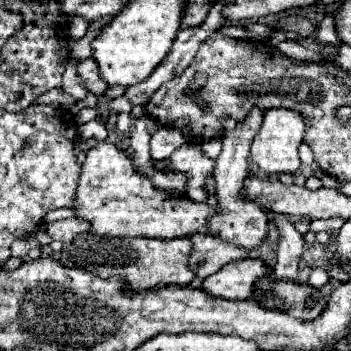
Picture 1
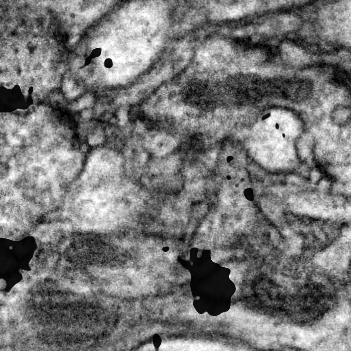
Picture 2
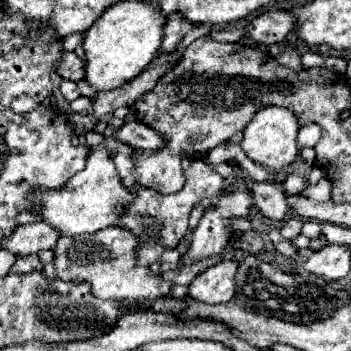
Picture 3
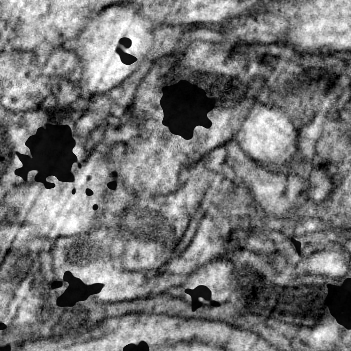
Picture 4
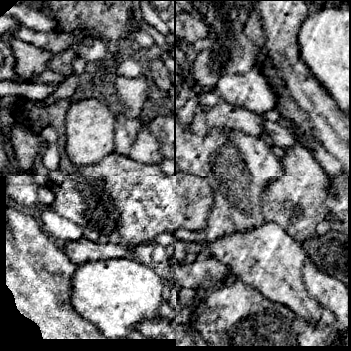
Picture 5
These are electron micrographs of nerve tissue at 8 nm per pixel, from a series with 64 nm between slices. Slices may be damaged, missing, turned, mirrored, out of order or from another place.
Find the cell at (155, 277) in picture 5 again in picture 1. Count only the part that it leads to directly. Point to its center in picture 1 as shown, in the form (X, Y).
(127, 50)

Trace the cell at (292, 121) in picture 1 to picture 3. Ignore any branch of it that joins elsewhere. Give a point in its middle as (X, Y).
(271, 139)

